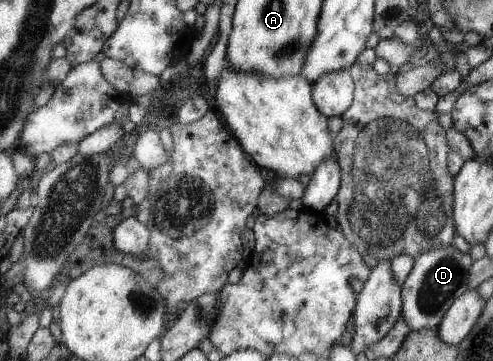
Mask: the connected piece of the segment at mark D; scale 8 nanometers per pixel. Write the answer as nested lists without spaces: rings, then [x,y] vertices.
[[[454,244],[432,249],[414,259],[414,266],[402,283],[403,318],[411,330],[435,329],[455,300],[469,289],[469,270],[474,261],[471,254],[461,252]]]

